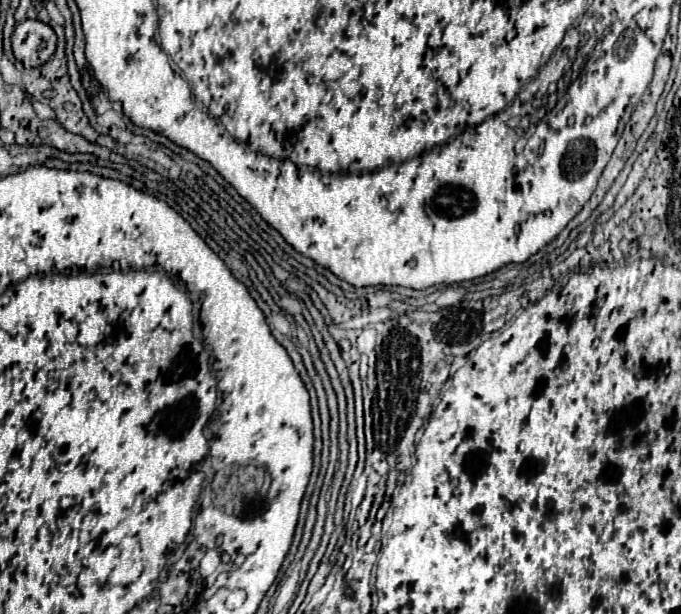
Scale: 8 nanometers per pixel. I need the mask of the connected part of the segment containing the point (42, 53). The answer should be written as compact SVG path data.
M24 19L12 33L12 51L24 67L38 67L56 51L56 33L38 19Z

